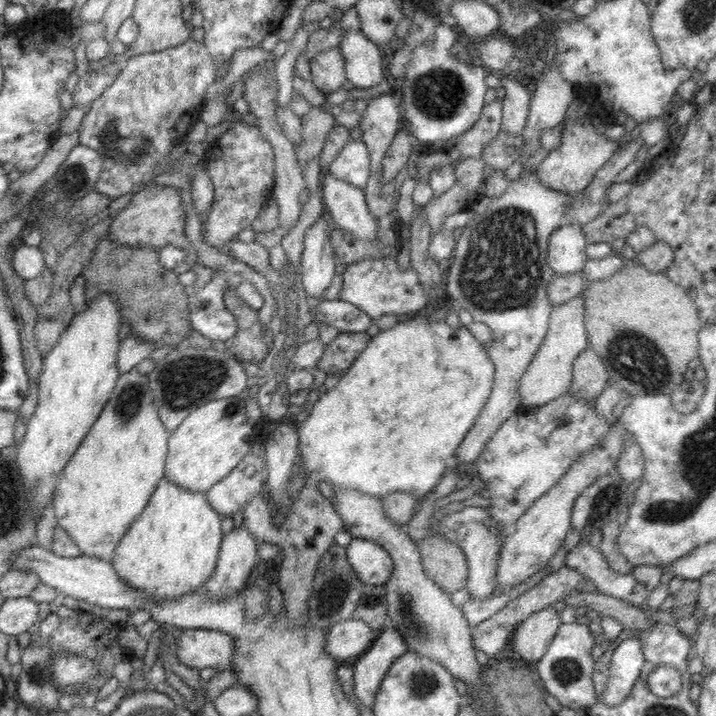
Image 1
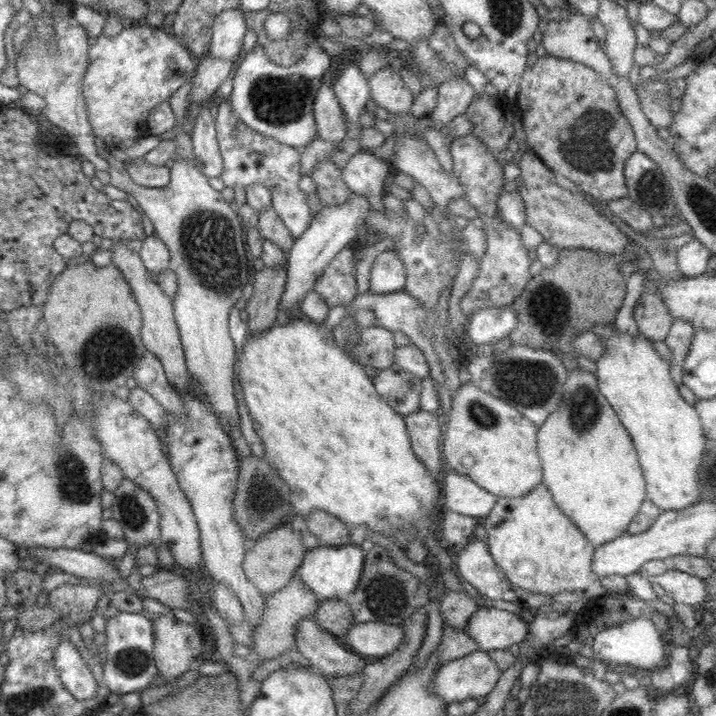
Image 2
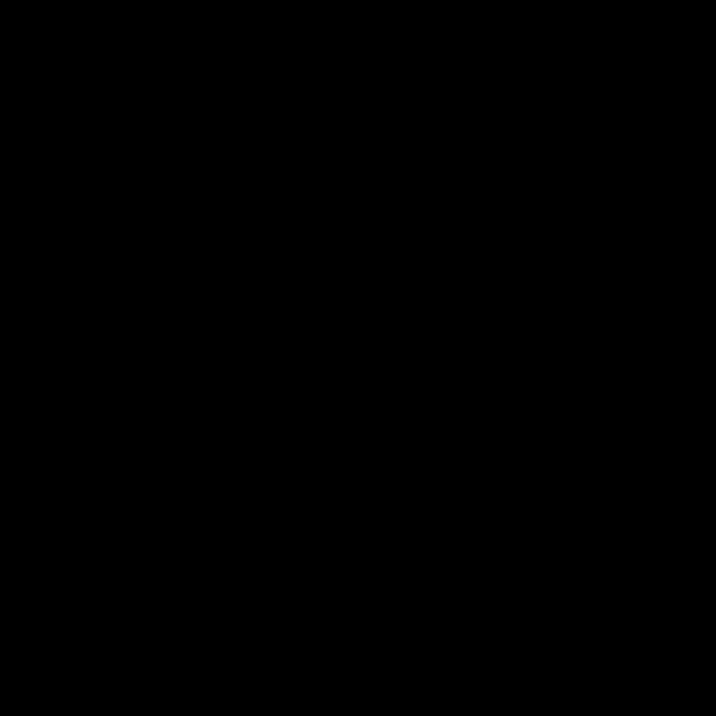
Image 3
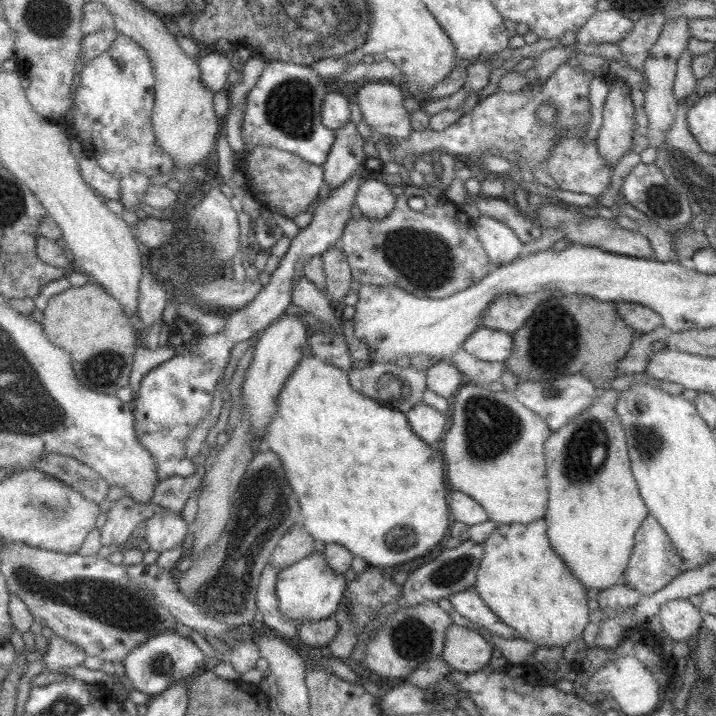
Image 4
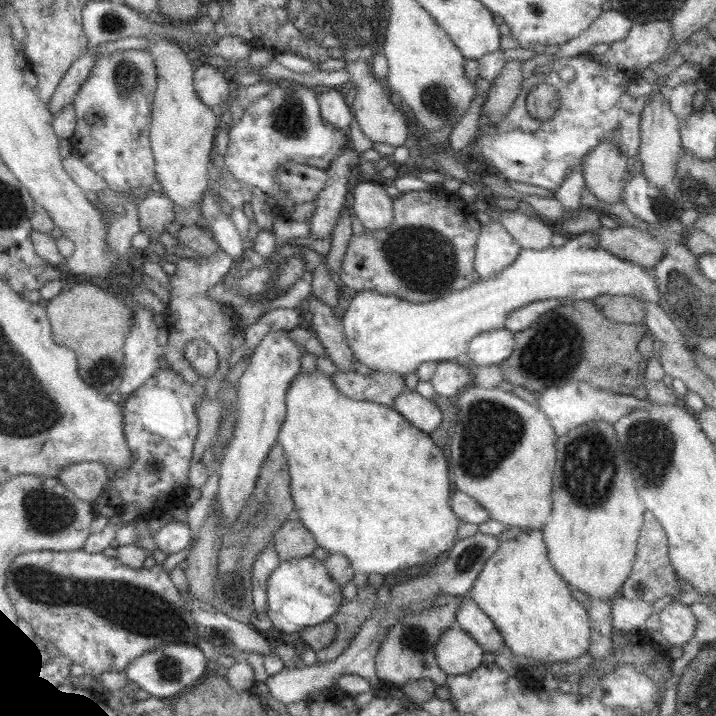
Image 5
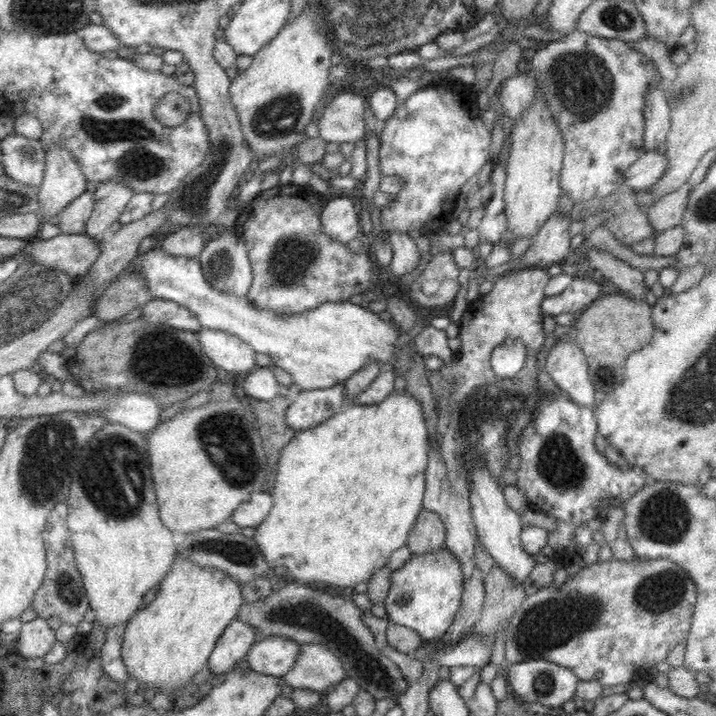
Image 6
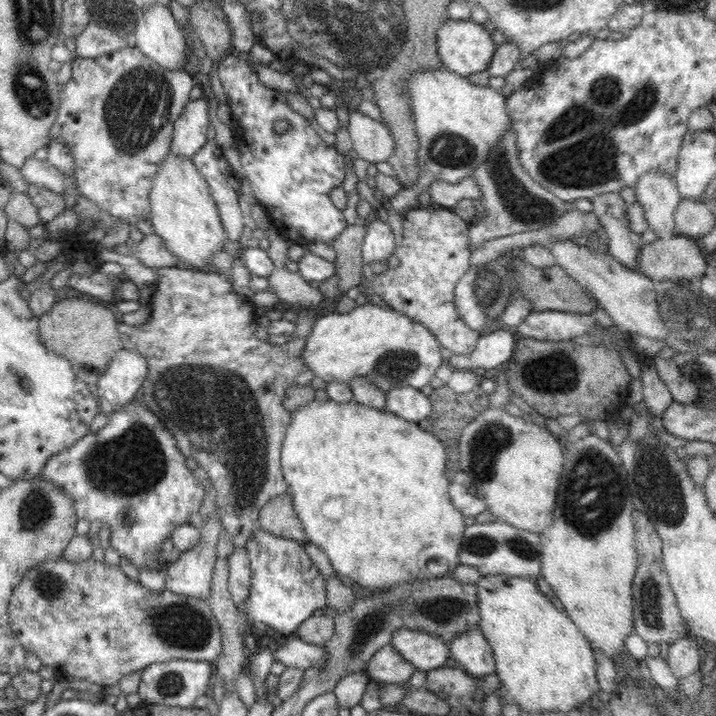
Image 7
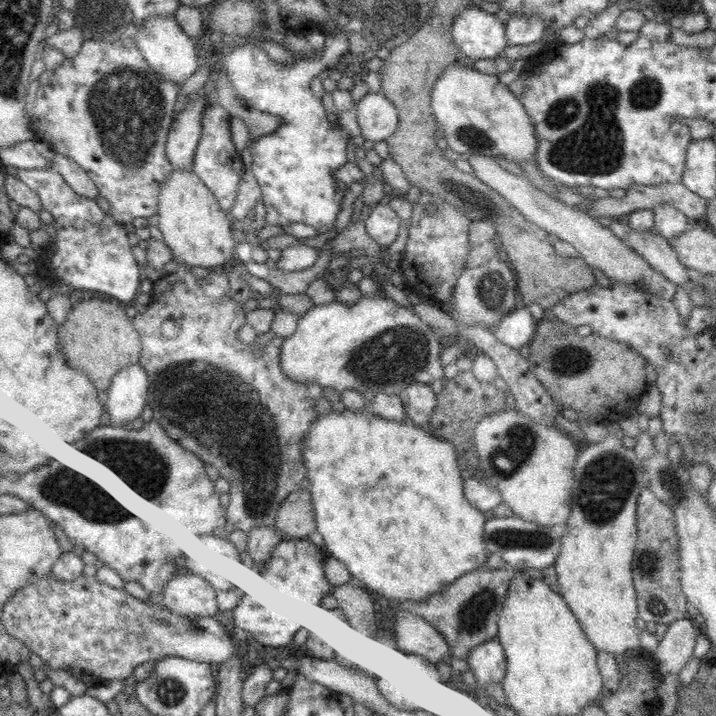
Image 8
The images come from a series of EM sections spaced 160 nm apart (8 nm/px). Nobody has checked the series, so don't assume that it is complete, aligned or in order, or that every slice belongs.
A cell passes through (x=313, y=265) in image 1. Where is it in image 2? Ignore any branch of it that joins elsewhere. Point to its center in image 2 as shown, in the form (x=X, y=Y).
(x=387, y=273)

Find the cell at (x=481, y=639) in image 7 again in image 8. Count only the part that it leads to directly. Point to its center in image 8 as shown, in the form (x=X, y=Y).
(x=488, y=664)

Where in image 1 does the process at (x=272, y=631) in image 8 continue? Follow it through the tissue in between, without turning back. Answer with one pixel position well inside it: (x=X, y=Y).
(x=369, y=560)

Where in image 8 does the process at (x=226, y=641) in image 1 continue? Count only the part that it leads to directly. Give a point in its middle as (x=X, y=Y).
(x=414, y=635)

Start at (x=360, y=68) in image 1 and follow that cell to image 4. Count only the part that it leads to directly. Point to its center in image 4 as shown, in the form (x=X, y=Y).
(x=345, y=159)

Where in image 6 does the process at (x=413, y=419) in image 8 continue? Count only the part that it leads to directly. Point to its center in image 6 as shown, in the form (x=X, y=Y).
(x=310, y=409)

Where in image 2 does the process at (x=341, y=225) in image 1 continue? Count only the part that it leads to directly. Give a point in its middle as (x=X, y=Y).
(x=333, y=228)

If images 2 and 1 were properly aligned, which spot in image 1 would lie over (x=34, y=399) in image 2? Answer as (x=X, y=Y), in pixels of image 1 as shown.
(x=715, y=408)

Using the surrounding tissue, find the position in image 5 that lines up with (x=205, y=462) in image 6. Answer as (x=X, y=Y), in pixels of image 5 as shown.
(x=512, y=459)

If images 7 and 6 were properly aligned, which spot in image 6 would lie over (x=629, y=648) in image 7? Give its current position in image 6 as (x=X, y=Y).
(x=89, y=636)

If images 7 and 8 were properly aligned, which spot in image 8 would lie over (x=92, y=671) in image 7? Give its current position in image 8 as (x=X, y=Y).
(x=92, y=668)

